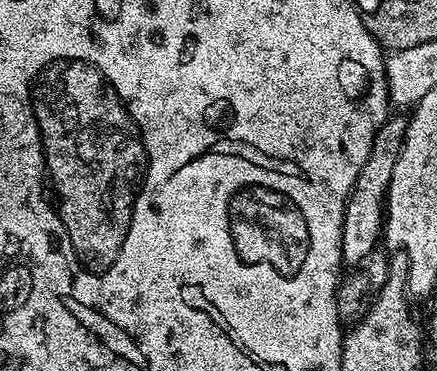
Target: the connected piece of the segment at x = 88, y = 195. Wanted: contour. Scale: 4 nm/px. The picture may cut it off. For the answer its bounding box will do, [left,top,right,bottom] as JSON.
[25,55,153,279]

